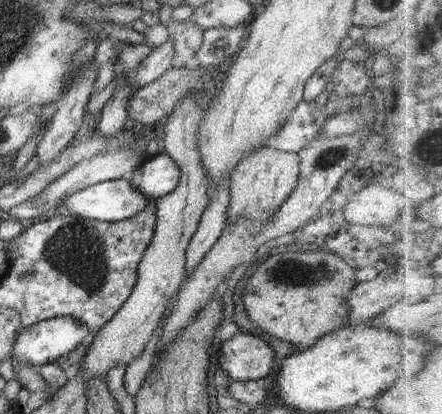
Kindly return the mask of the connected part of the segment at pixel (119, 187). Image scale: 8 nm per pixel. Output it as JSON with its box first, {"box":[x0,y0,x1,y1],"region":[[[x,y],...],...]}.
{"box":[61,178,155,222],"region":[[[120,178],[93,184],[68,195],[61,211],[86,219],[116,222],[137,215],[149,203],[155,202],[138,192],[129,178]]]}

